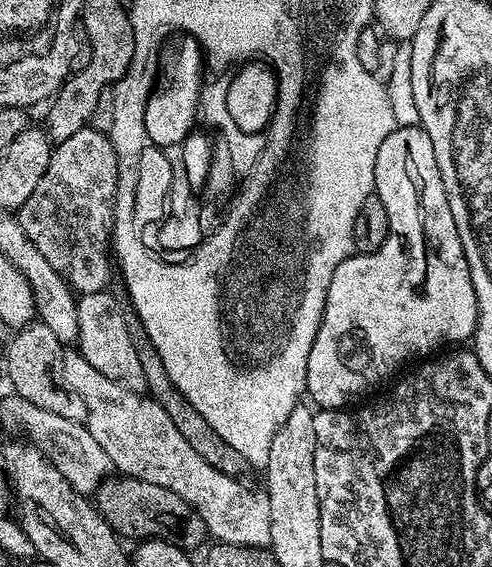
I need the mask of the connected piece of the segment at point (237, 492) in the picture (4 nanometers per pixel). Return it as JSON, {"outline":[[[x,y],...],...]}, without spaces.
{"outline":[[[79,353],[63,367],[65,384],[83,397],[89,415],[85,419],[91,437],[99,441],[110,464],[117,467],[122,476],[139,481],[151,481],[151,485],[163,485],[183,497],[203,517],[206,532],[218,543],[268,548],[271,543],[271,517],[269,501],[264,490],[248,487],[236,475],[228,475],[215,469],[187,445],[183,433],[175,429],[175,421],[154,399],[136,391],[128,391],[123,385],[103,377],[99,369],[87,365]]]}

